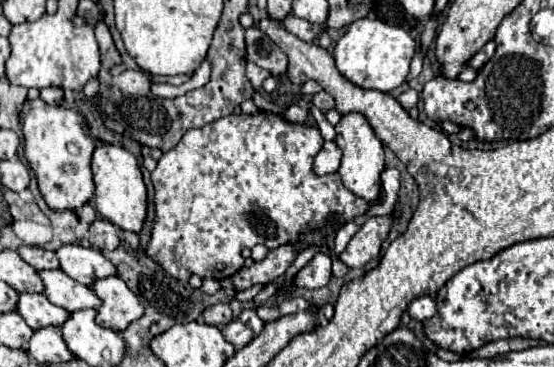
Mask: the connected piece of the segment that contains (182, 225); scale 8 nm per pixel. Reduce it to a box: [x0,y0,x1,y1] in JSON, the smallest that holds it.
[147,111,385,281]

